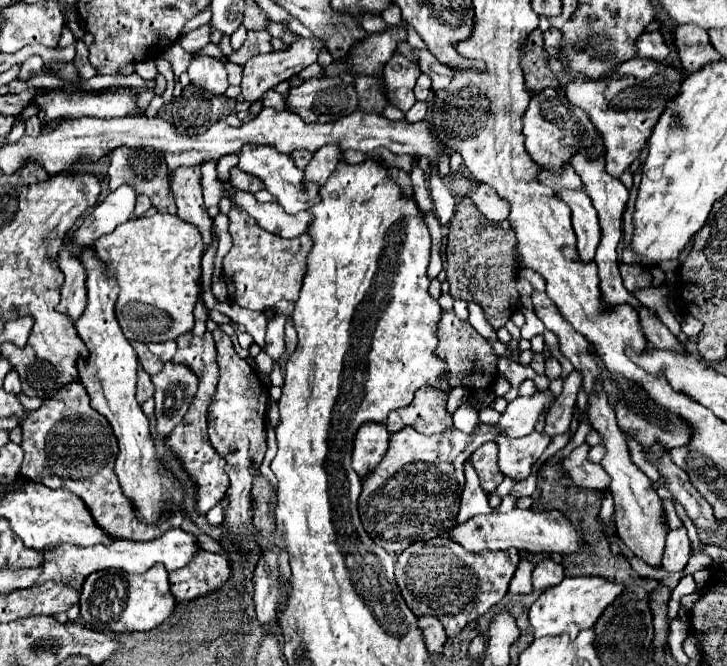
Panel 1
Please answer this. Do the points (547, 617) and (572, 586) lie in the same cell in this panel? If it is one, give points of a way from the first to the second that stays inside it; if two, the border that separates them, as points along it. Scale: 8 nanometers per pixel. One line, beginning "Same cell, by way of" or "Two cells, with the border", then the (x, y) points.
Same cell, by way of (558, 603)

